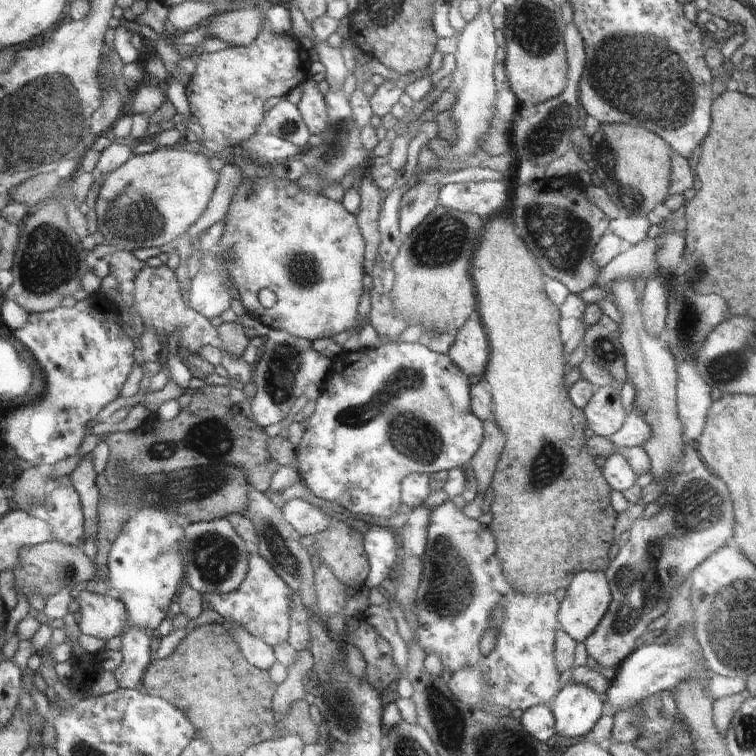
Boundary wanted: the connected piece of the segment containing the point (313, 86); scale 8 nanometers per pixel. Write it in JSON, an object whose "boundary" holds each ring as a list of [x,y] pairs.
{"boundary":[[[312,77],[304,86],[304,94],[297,105],[309,134],[320,135],[326,130],[326,104],[323,95],[324,85],[317,84]]]}

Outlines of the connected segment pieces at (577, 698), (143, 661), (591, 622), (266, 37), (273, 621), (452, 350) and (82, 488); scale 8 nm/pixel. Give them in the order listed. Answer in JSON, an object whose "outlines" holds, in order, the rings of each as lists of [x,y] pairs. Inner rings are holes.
{"outlines":[[[[569,682],[552,701],[550,710],[555,719],[555,739],[578,740],[602,717],[602,700],[590,687]]],[[[128,626],[120,635],[122,648],[120,650],[123,662],[112,671],[118,685],[124,689],[135,689],[143,680],[150,661],[150,643],[154,632]]],[[[581,571],[574,576],[568,584],[566,596],[562,600],[558,622],[563,632],[566,632],[576,643],[582,642],[596,630],[596,626],[608,611],[612,602],[612,592],[608,584],[605,572],[602,571]]],[[[268,26],[265,28],[266,30],[262,31],[248,46],[226,47],[212,54],[203,52],[195,60],[196,70],[193,72],[192,80],[185,87],[186,96],[190,104],[190,113],[198,118],[198,124],[204,131],[200,144],[211,153],[218,154],[224,148],[238,147],[238,144],[242,144],[246,138],[256,134],[264,118],[264,102],[272,96],[276,98],[286,96],[304,78],[302,66],[310,56],[288,36],[274,34]]],[[[258,554],[250,555],[246,579],[234,592],[210,592],[201,594],[203,601],[209,602],[210,607],[220,614],[223,620],[232,620],[248,630],[254,638],[260,638],[268,646],[274,647],[289,638],[290,622],[292,621],[291,591],[289,586],[278,576],[266,559]]],[[[470,318],[470,322],[458,330],[458,336],[454,335],[454,344],[448,348],[447,355],[465,374],[482,376],[488,362],[488,344],[478,320]]],[[[90,453],[80,458],[78,466],[68,478],[81,499],[82,511],[85,514],[86,538],[97,536],[97,507],[101,497],[100,490],[96,486],[97,474],[92,466]]]]}

